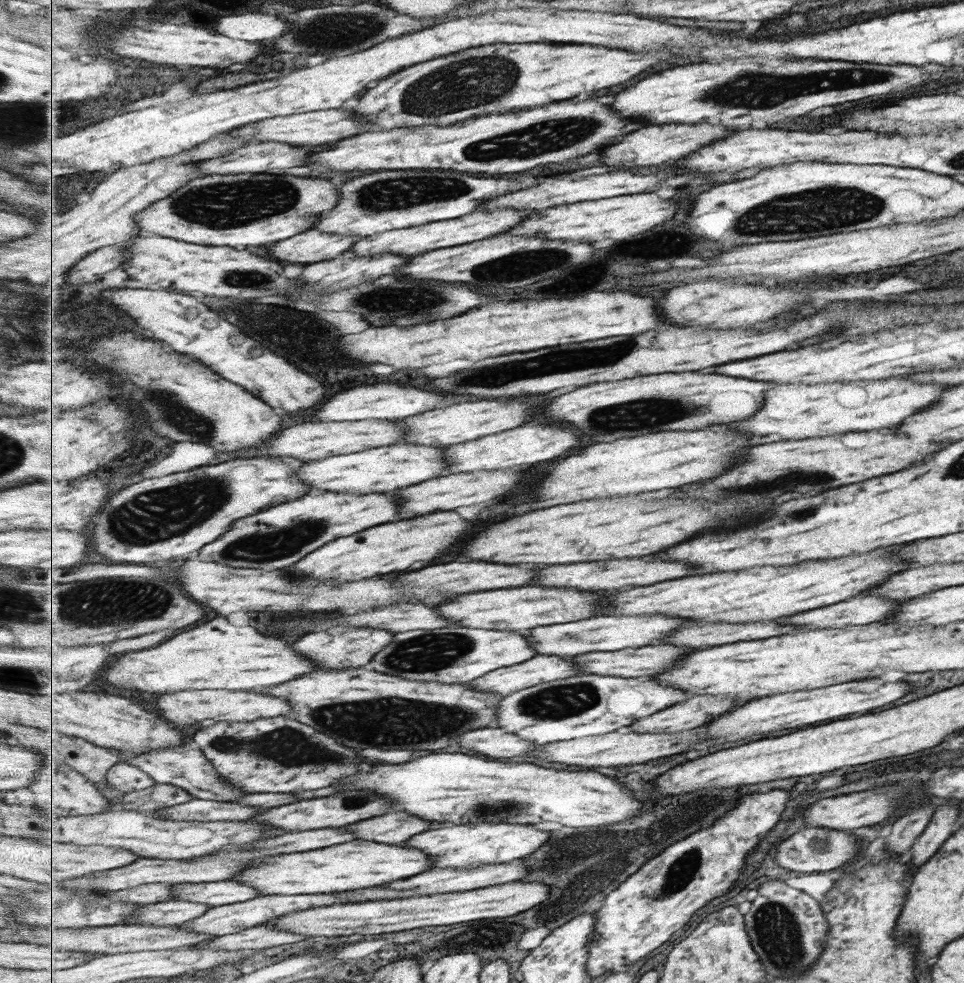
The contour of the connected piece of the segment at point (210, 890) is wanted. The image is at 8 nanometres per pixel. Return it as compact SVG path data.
M225 880L225 882L181 883L173 886L173 898L211 905L212 907L245 902L263 896L255 886L243 882Z

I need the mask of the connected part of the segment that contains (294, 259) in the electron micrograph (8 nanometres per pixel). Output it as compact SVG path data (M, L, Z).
M312 229L271 245L267 252L283 262L308 265L337 258L360 239L355 235L328 234Z

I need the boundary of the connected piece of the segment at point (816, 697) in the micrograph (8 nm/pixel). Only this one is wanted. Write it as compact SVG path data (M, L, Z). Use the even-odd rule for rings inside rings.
M869 678L869 680L857 680L857 682L847 682L847 684L835 684L835 686L825 686L799 692L789 692L781 696L771 696L763 700L753 700L721 718L711 722L711 732L719 734L723 738L729 738L731 734L741 734L741 736L755 736L755 734L771 734L779 732L777 728L797 728L797 726L807 726L813 722L821 720L835 720L843 718L847 714L865 714L871 708L879 708L883 704L889 704L893 700L899 700L905 696L905 692L913 692L913 686L907 682L883 682L879 678Z

